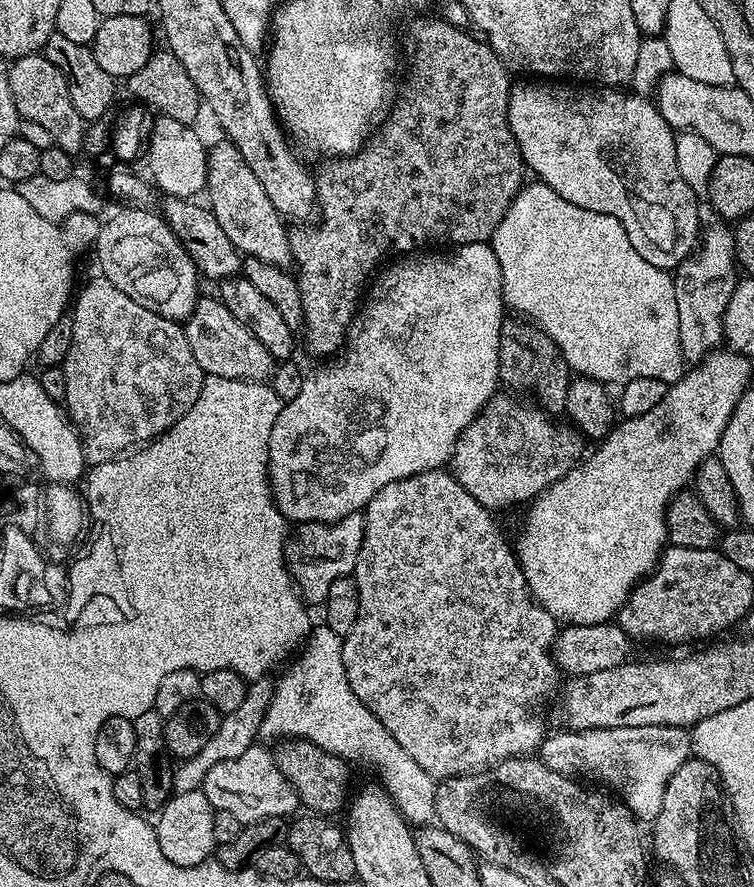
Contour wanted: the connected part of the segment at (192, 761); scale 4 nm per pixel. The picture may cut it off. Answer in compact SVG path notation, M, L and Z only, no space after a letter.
M268 678L257 679L248 684L246 698L242 698L238 710L227 713L221 719L218 734L214 734L214 738L210 738L210 742L206 742L206 746L202 746L198 754L194 754L188 760L179 761L175 765L173 793L197 791L203 785L206 774L210 774L210 770L218 766L218 762L230 762L230 758L239 758L245 750L254 747L260 734L262 718L266 718L266 710L270 706L273 687L273 681Z

